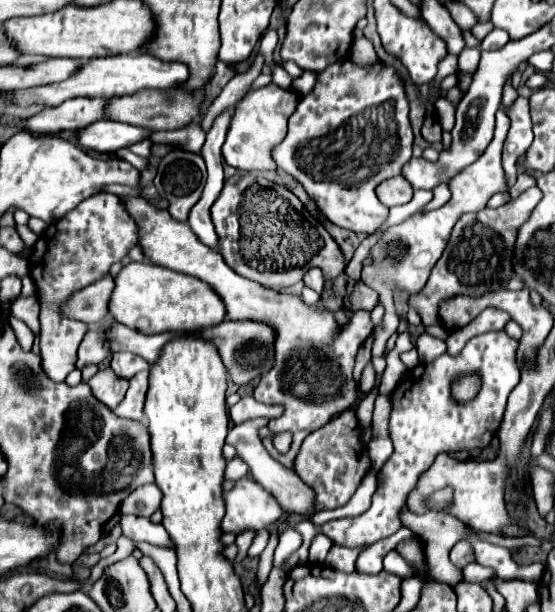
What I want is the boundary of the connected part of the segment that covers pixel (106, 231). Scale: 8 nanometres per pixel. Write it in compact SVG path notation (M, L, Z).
M100 192L86 198L74 210L66 212L60 220L48 226L48 230L42 234L42 240L44 254L40 254L40 244L36 244L28 258L30 276L36 282L40 298L42 366L52 380L64 382L66 376L76 368L76 350L88 326L84 326L84 322L60 318L60 302L68 298L72 290L80 290L80 286L88 286L96 282L96 278L104 276L114 262L120 262L128 254L128 248L138 244L138 236L136 224L124 210L120 198Z

